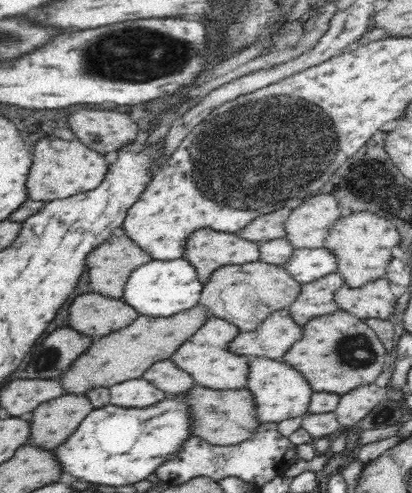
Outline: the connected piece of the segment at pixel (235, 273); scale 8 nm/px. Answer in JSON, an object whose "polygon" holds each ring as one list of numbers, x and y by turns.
{"polygon":[[261,260,247,264,219,267,203,286,198,304,217,318,237,325,240,332,256,329,275,311,292,305,301,295,303,284,297,283,285,265,267,264]]}

